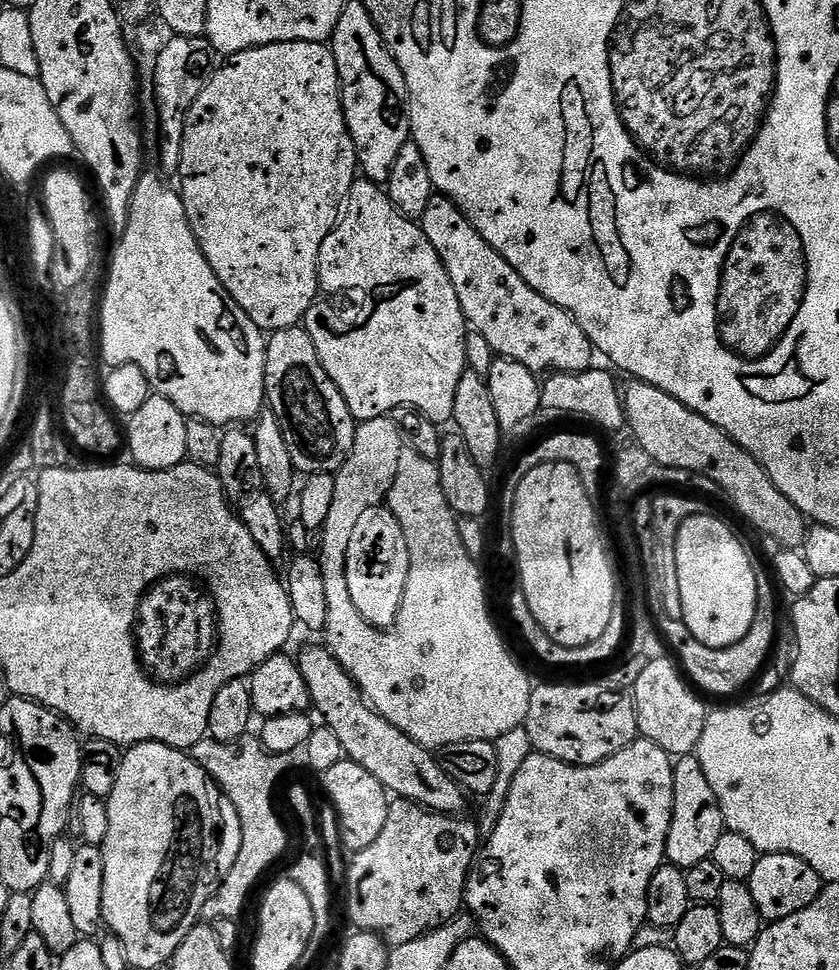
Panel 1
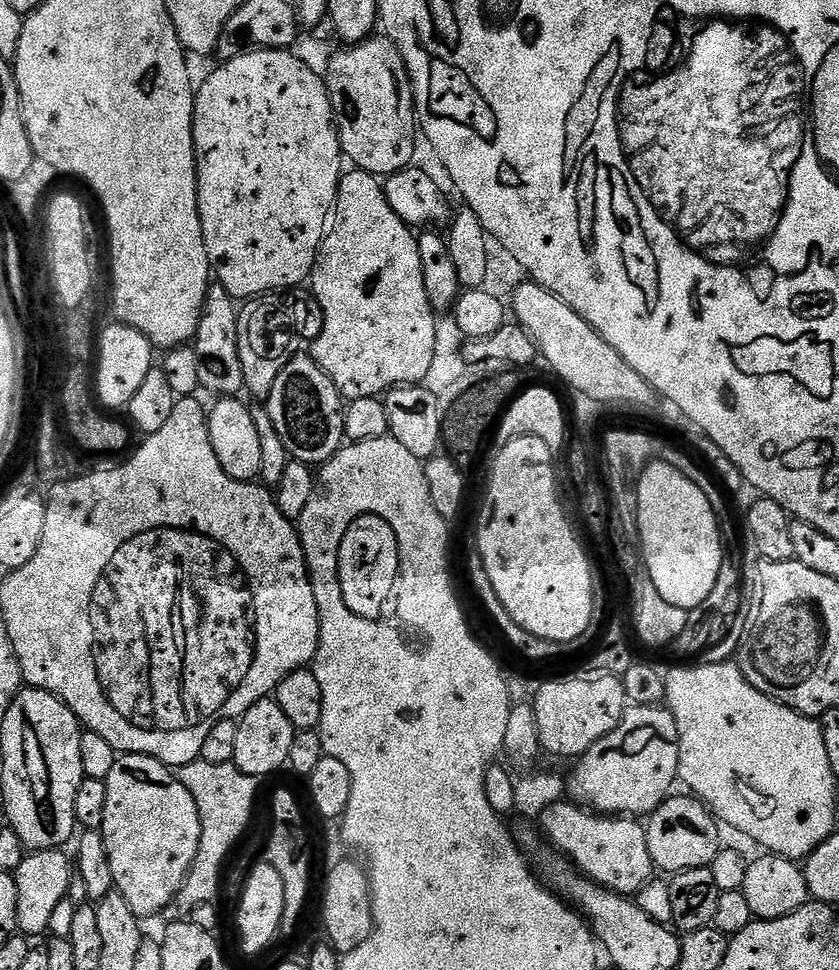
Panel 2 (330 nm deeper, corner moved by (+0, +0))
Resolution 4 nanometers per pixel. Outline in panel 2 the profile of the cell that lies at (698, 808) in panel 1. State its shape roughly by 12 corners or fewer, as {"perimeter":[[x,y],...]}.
{"perimeter":[[691,794],[669,795],[646,820],[664,874],[709,867],[722,828]]}

